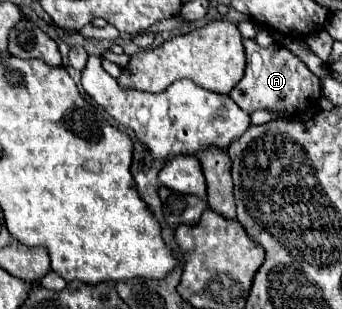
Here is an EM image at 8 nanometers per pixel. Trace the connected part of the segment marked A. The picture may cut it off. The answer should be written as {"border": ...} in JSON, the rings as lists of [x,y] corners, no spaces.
{"border":[[[244,40],[246,48],[246,72],[244,78],[232,88],[230,96],[242,110],[272,110],[278,114],[300,114],[318,102],[322,96],[320,78],[308,70],[308,66],[294,56],[286,46],[272,44],[268,48],[258,46],[256,40]]]}

